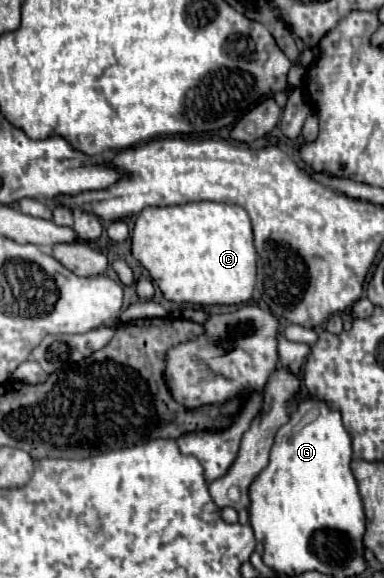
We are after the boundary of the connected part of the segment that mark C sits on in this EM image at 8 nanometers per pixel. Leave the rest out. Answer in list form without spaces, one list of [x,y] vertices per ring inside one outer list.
[[[190,202],[168,208],[144,208],[132,230],[132,256],[148,270],[166,300],[190,306],[230,306],[252,298],[256,282],[256,250],[244,208],[222,202]]]

